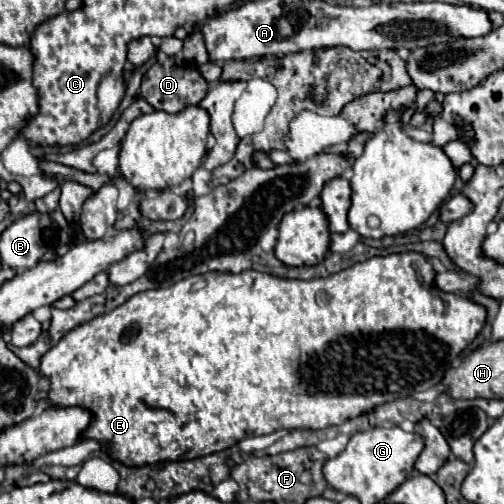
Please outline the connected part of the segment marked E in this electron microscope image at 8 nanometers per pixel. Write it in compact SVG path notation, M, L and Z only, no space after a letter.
M402 252L388 256L374 256L364 262L358 262L338 274L328 278L314 280L290 280L278 278L266 272L244 270L238 274L230 272L206 272L192 278L184 278L168 288L146 290L132 296L124 306L96 316L92 322L70 330L54 348L50 348L40 364L40 370L46 378L52 380L52 388L46 398L52 406L82 406L92 412L92 422L84 432L84 438L100 440L108 446L112 458L124 462L126 466L144 466L166 460L192 460L198 456L222 452L236 446L248 436L272 434L272 430L320 430L334 424L344 424L350 418L356 418L364 412L372 412L376 406L408 398L414 392L424 392L442 382L444 372L450 368L450 362L458 358L464 348L476 340L478 332L486 324L486 308L472 302L466 296L456 296L442 292L434 284L436 270L430 264L430 258L420 252Z

